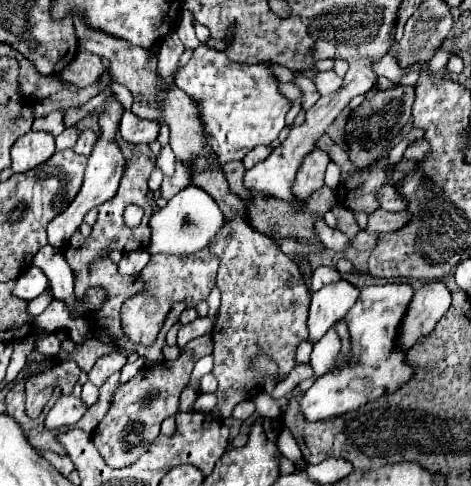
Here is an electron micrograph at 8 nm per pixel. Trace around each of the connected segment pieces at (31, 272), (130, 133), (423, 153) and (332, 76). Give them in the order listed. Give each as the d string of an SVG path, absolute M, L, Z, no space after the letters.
M32 265L32 267L28 267L28 269L18 277L18 283L14 285L12 295L18 297L18 299L30 301L30 299L38 297L38 295L44 291L46 283L48 283L46 275Z
M124 115L120 121L120 135L128 143L150 143L158 137L158 123L156 121L146 121L136 115Z
M420 139L420 141L412 141L406 151L404 151L404 157L402 159L412 159L412 161L422 161L430 155L430 147L428 147L428 141Z
M324 71L324 73L316 73L314 83L320 91L320 95L330 95L334 91L338 91L342 87L342 79L334 73L334 71Z

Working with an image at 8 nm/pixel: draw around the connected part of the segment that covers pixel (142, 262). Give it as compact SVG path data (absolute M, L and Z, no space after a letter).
M146 249L124 253L122 261L118 263L118 271L126 273L126 275L136 275L136 273L140 273L146 267L148 259L150 259L150 253Z

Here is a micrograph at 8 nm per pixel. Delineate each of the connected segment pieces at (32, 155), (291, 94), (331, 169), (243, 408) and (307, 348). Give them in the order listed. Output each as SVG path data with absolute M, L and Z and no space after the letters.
M30 131L12 147L12 171L24 173L54 155L54 135L46 131Z
M278 81L279 91L292 103L292 108L287 113L286 125L292 125L293 119L299 114L302 104L302 93L293 83L283 83Z
M332 161L328 163L324 183L326 183L328 187L332 187L332 189L336 189L336 187L338 187L338 183L340 183L340 167L338 167L336 163L332 163Z
M244 401L244 403L236 405L236 409L234 409L232 417L234 417L234 419L240 419L240 421L246 421L254 411L256 411L254 403L252 403L252 401Z
M302 341L298 345L298 351L296 351L296 365L310 363L310 353L312 353L312 343L310 341Z

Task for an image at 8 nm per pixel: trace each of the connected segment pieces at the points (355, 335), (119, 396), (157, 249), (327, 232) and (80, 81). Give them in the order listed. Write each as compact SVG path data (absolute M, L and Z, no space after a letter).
M400 283L372 285L360 291L356 305L344 319L352 335L352 365L316 379L316 383L300 399L300 411L304 419L322 421L344 415L356 407L362 407L366 401L374 401L386 393L396 391L412 377L412 367L406 363L406 353L396 347L398 323L406 313L412 295L412 287Z
M204 335L200 339L192 339L186 347L180 349L180 357L174 361L164 361L158 365L142 367L136 377L124 383L110 403L108 413L92 433L94 445L100 451L106 465L120 469L132 465L144 451L148 451L150 443L160 435L160 423L178 411L180 391L188 385L194 363L212 353L212 335Z
M186 187L176 197L172 197L166 207L160 211L154 211L150 219L152 227L152 241L148 245L150 253L168 253L168 255L190 255L196 253L214 239L218 229L224 225L224 217L216 205L216 201L206 195L200 187Z
M316 221L316 229L318 229L318 235L322 239L322 243L332 249L332 251L344 251L348 245L350 245L350 239L342 233L342 231L334 231L330 229L324 221Z
M82 51L74 57L74 61L62 73L58 73L58 79L82 89L82 87L92 85L102 75L102 71L104 71L104 65L102 65L100 57L94 53Z

